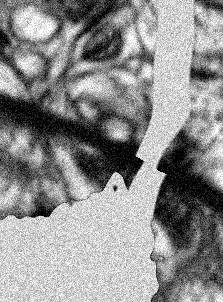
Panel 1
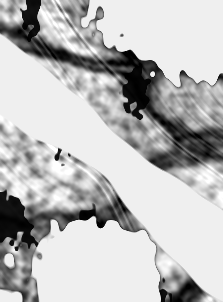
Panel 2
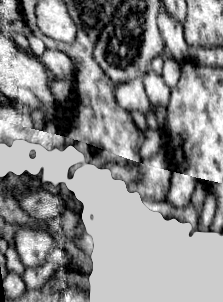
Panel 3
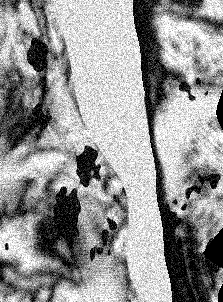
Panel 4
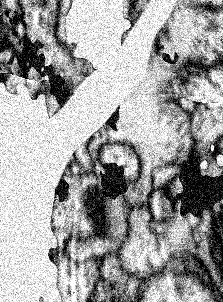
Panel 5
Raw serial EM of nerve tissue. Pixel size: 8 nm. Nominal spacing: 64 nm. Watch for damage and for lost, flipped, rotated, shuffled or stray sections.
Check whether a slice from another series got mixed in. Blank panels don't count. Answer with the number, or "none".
2

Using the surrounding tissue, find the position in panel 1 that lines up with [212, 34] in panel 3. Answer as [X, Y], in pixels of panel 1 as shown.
[222, 49]

